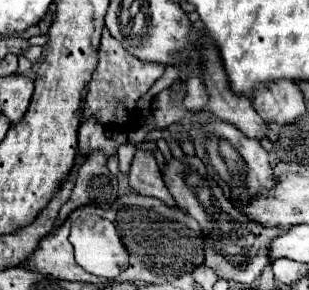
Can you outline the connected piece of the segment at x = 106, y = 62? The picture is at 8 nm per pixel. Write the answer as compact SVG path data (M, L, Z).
M105 28L101 36L101 46L99 46L99 64L89 82L89 92L83 102L81 120L95 118L105 126L113 124L113 126L125 126L125 128L131 128L133 124L141 122L143 116L137 110L137 102L165 74L165 68L167 68L165 64L153 64L153 62L143 62L139 58L133 58Z

